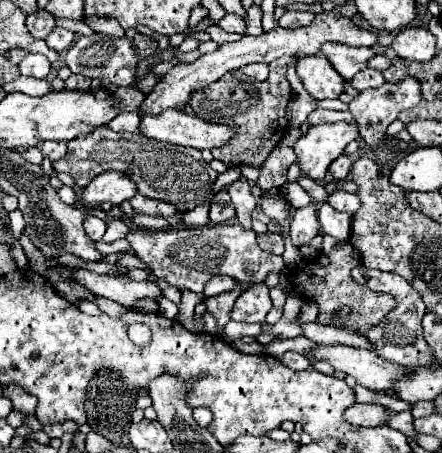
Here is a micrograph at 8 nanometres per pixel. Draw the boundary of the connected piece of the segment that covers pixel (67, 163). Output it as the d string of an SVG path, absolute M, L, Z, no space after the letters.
M98 126L86 136L70 140L68 154L52 166L56 172L68 172L78 188L84 188L94 176L102 172L122 172L132 178L132 182L138 186L140 196L170 202L180 212L194 210L196 206L202 206L206 200L212 200L212 186L218 178L218 172L212 170L212 166L202 158L200 150L196 148L162 144L142 134L112 132L108 126Z

